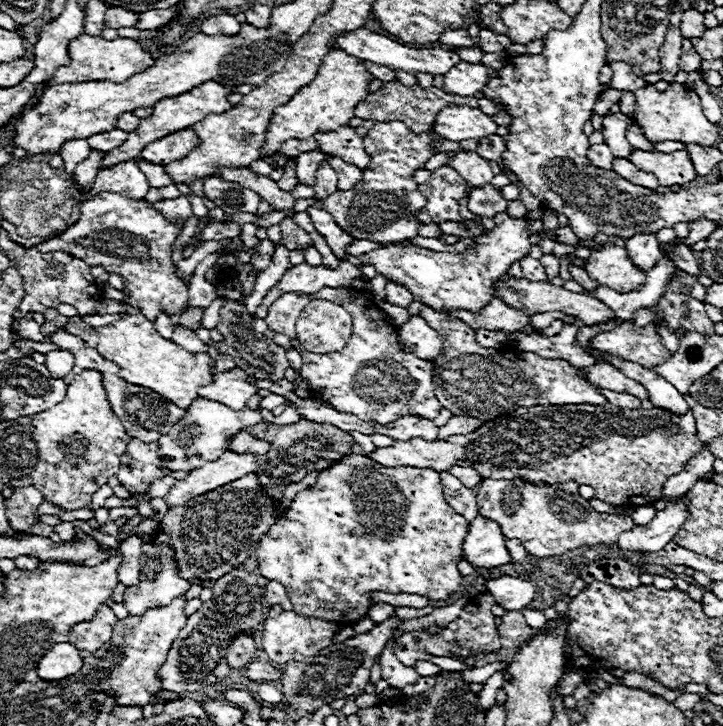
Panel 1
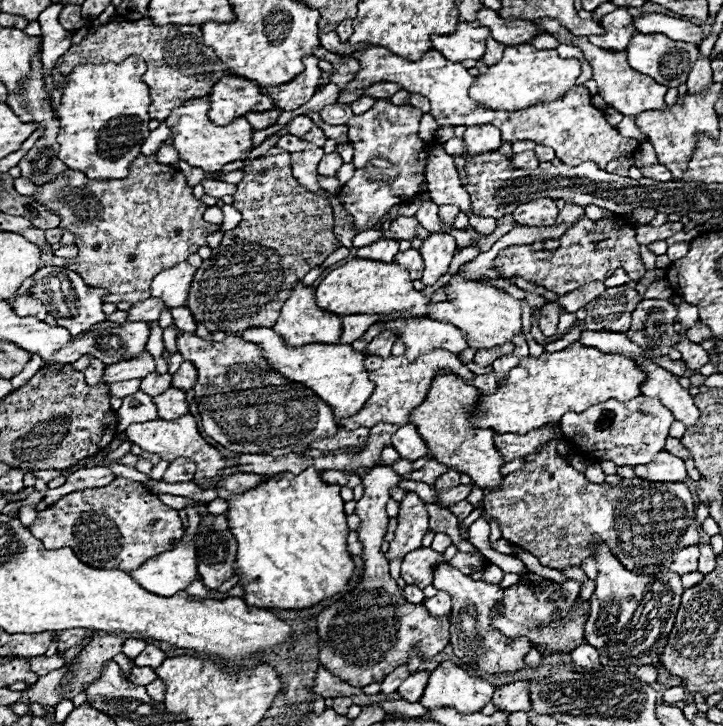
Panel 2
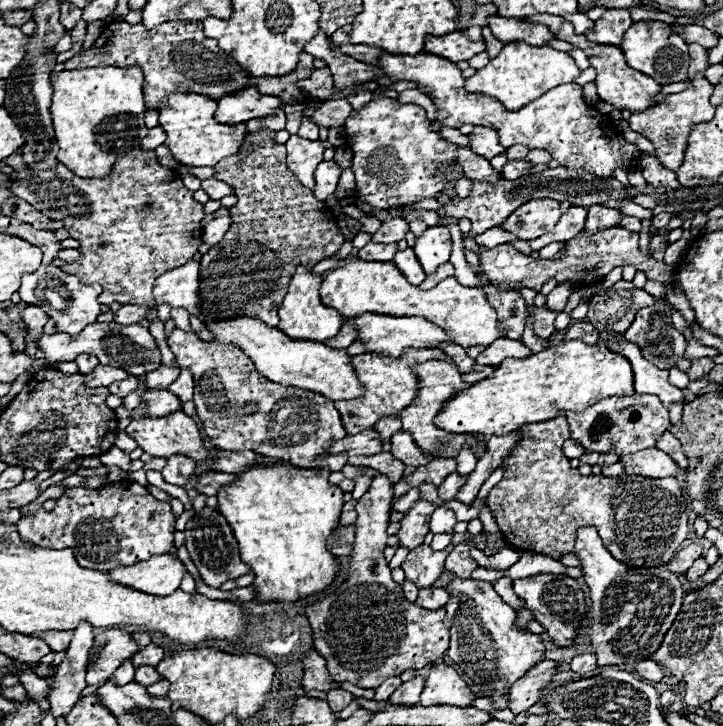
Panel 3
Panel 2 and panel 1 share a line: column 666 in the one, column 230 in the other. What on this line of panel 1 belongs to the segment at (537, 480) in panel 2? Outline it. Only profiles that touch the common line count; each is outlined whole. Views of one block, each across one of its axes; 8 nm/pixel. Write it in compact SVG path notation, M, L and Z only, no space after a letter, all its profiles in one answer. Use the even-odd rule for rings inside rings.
M248 474L232 484L224 484L224 488L216 488L216 492L196 496L196 500L190 500L184 508L170 508L160 528L152 534L152 540L154 544L170 540L176 550L180 576L188 580L192 576L218 580L224 572L250 558L252 548L260 542L258 536L264 536L276 518L280 518L280 514L272 512L270 500L262 496L256 474Z

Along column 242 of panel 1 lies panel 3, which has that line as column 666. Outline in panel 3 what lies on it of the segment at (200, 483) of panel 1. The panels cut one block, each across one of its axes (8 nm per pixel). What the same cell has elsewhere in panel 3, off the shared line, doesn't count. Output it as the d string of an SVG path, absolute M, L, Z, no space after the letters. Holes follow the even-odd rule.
M648 448L642 452L634 452L630 456L620 456L620 462L626 468L626 474L638 474L638 476L648 476L648 478L666 478L666 476L676 476L678 466L666 452L658 448Z

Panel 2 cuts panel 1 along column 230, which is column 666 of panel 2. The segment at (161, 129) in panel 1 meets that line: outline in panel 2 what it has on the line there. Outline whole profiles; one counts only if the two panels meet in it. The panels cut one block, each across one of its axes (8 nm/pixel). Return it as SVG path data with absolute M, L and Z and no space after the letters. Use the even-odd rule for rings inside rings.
M570 34L570 44L580 46L584 50L586 60L594 68L594 80L598 82L598 94L606 100L608 106L616 108L624 116L638 116L646 110L666 110L668 108L666 102L664 102L668 88L658 84L654 78L632 70L626 62L626 52L606 52L604 48L590 44L588 38L578 38L578 36L572 36L572 34Z

